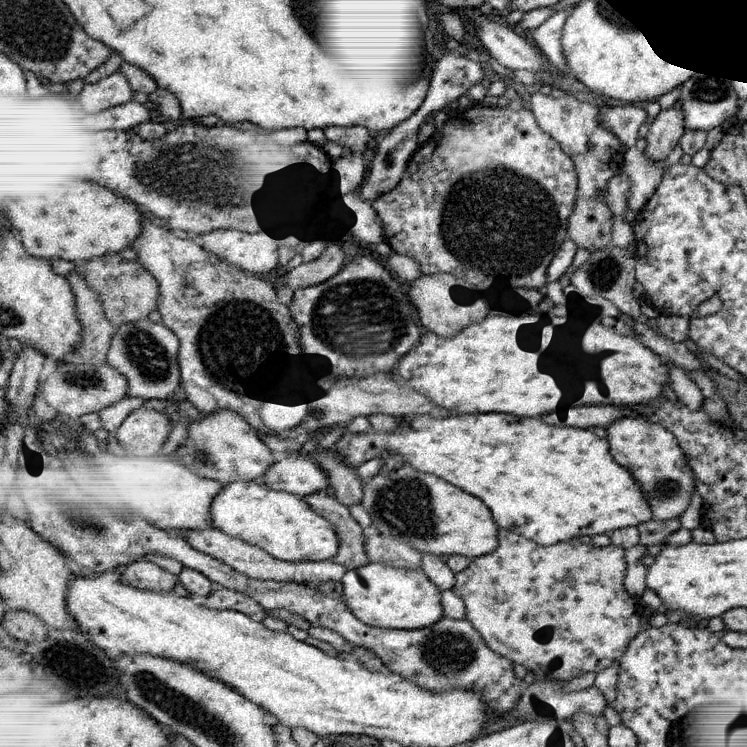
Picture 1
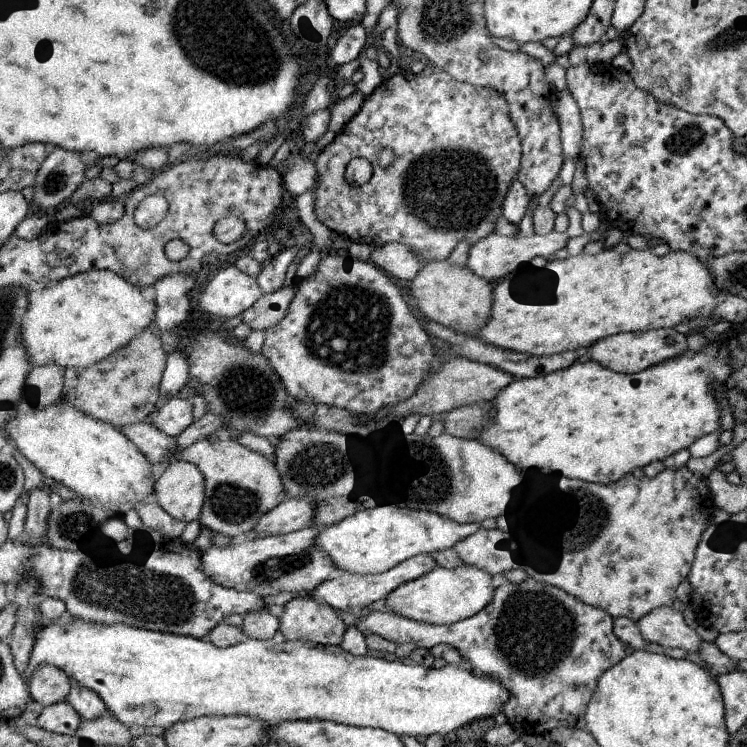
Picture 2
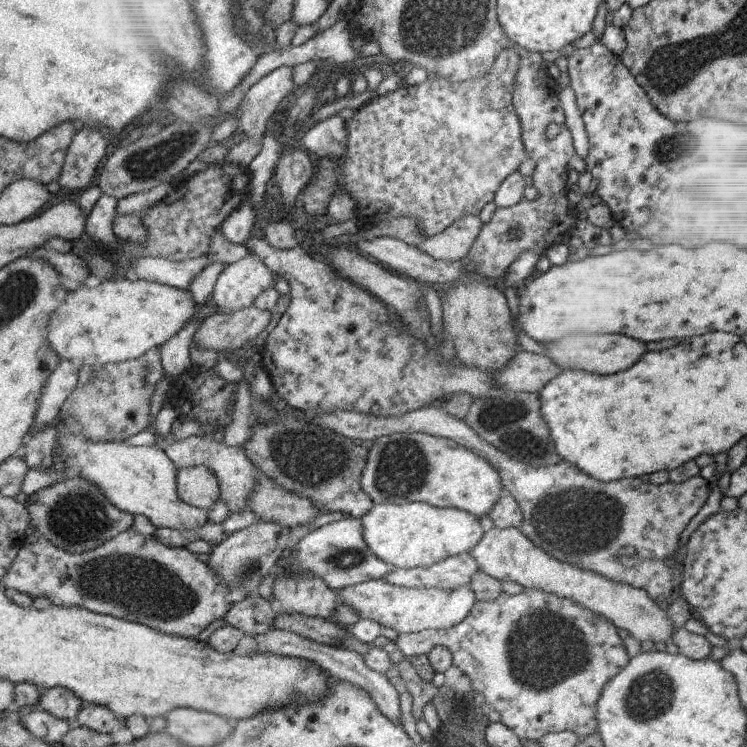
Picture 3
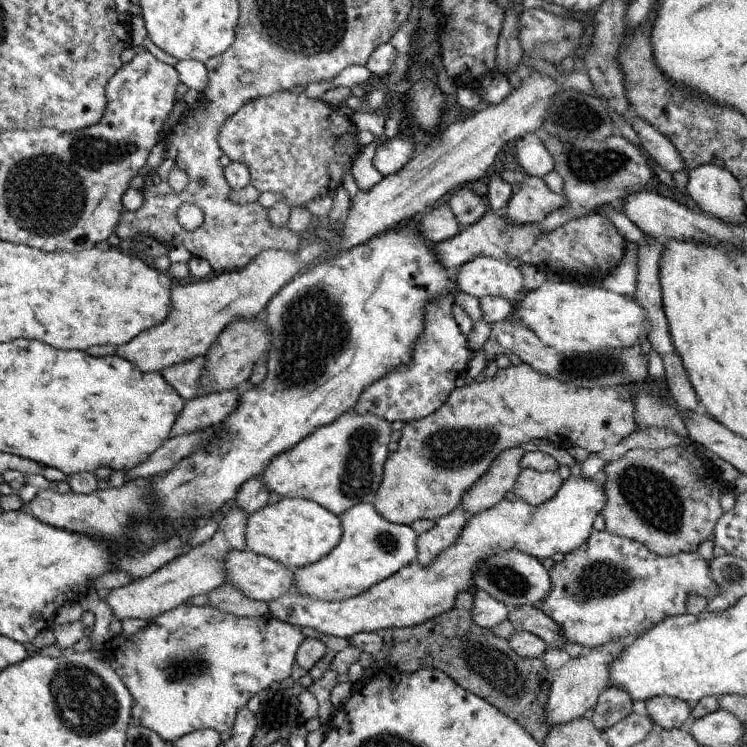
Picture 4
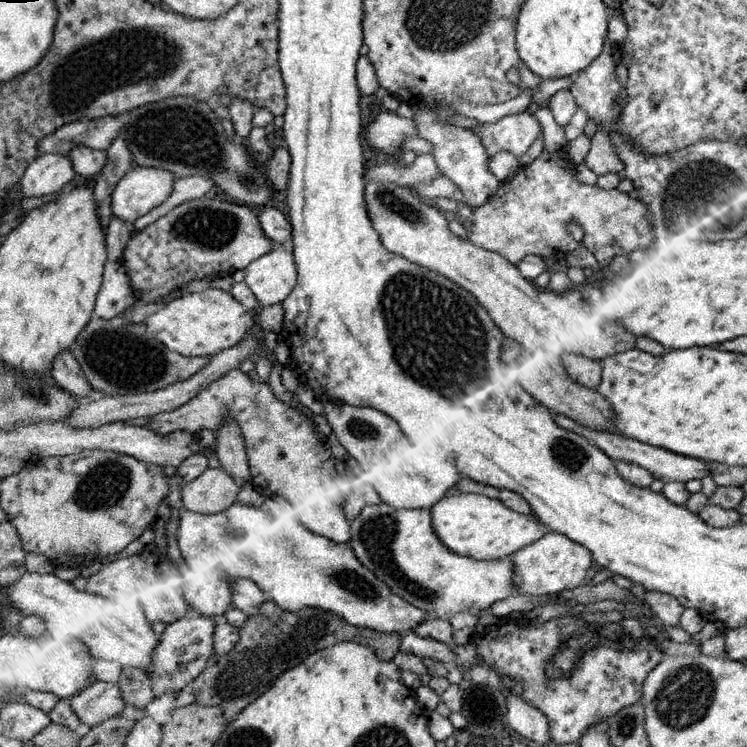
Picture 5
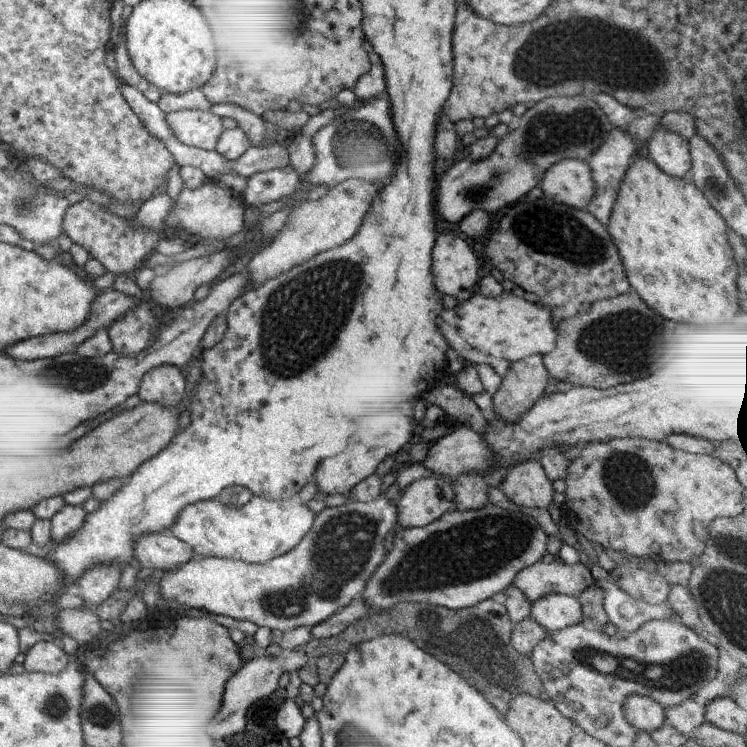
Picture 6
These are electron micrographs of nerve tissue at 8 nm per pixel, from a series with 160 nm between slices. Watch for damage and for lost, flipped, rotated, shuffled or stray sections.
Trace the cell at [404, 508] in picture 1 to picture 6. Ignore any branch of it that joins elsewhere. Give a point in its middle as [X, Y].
[376, 436]

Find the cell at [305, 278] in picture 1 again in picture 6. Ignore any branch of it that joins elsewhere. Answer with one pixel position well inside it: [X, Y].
[619, 340]

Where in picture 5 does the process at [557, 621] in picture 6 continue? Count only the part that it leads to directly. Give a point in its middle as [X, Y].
[211, 596]

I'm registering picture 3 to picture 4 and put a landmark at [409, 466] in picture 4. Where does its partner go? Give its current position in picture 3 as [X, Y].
[337, 466]

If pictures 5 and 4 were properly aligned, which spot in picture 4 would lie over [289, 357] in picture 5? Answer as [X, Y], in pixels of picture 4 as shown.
[452, 354]

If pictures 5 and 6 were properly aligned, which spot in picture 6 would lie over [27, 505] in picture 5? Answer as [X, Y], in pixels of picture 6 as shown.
[714, 502]

